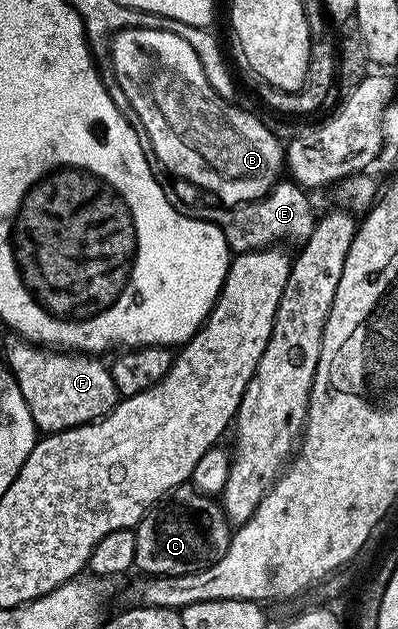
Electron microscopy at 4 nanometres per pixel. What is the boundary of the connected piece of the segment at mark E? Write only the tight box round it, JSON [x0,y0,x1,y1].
[217,181,316,252]

